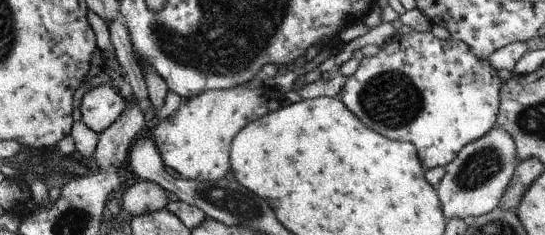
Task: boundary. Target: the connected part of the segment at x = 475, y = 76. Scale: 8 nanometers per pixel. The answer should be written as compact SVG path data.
M411 31L405 35L397 32L381 45L376 55L364 57L357 71L347 77L341 90L342 103L376 133L388 139L412 143L423 169L427 170L452 163L462 147L480 139L494 127L502 84L497 73L488 59L476 57L470 45L463 41L438 39L432 32Z

